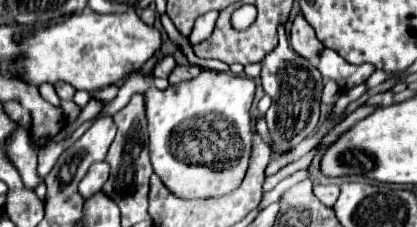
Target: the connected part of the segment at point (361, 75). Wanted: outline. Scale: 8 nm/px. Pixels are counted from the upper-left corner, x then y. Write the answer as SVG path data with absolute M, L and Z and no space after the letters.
M323 49L319 57L317 69L325 79L333 79L341 91L357 87L367 81L367 77L375 71L371 65L351 65L331 49Z

